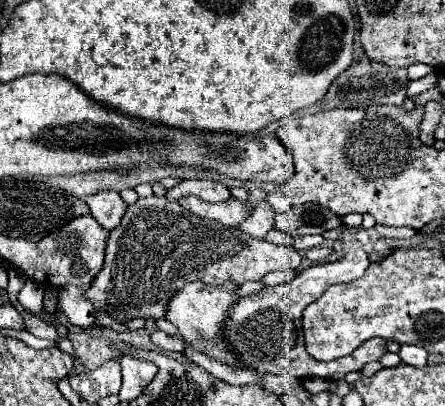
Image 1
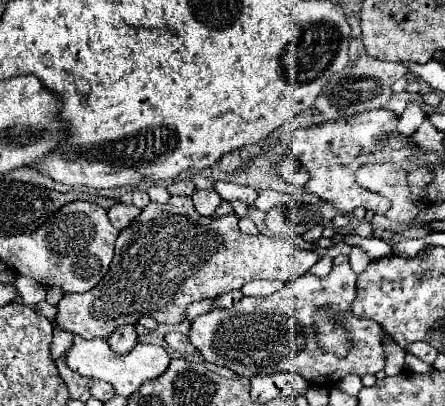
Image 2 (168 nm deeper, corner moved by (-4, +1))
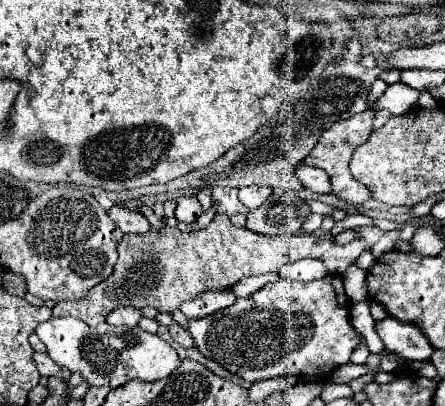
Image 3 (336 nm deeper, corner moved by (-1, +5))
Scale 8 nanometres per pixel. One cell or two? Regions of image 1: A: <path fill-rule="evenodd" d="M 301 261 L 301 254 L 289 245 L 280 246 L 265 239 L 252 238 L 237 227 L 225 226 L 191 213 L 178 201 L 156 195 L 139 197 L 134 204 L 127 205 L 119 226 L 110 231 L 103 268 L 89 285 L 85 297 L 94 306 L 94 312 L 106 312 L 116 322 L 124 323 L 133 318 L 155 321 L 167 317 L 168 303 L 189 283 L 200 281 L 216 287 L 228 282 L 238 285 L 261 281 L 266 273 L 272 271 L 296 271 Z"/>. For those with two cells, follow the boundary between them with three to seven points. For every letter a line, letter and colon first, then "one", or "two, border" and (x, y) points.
A: one

